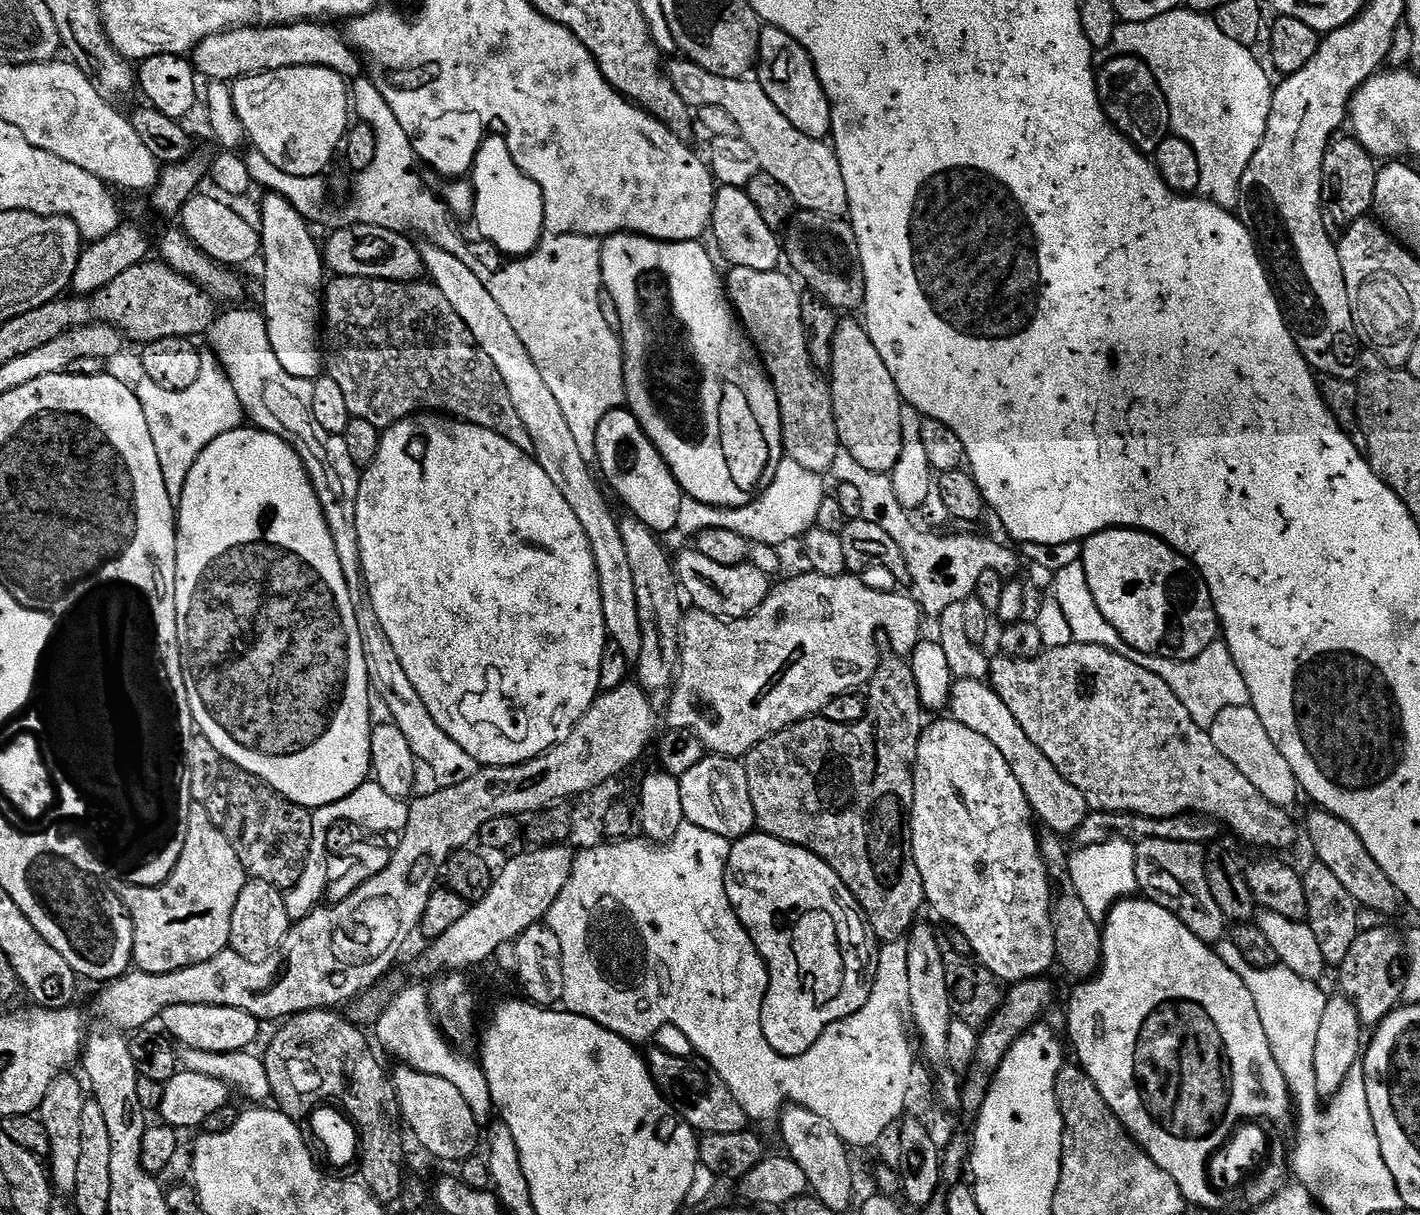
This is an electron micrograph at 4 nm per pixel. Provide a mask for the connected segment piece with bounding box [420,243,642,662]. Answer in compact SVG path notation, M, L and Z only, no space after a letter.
M425 243L420 248L420 256L424 259L424 270L431 283L435 284L438 290L442 290L442 294L446 294L446 302L450 302L450 306L458 310L458 318L462 318L470 334L474 334L474 342L478 342L478 346L486 350L490 362L494 362L494 370L502 374L502 382L510 393L510 402L514 402L514 410L518 418L522 418L522 426L526 426L527 443L532 443L531 455L538 462L538 466L546 470L550 482L558 486L562 498L566 498L570 510L574 510L574 515L578 517L582 530L586 530L586 538L590 538L590 550L594 554L594 566L598 570L602 614L608 639L618 645L630 662L635 662L638 654L642 654L638 597L634 594L630 558L627 557L626 546L622 543L620 520L612 513L612 508L604 497L605 489L596 485L596 480L588 469L591 468L590 461L582 458L578 451L578 442L574 442L574 433L570 431L550 386L546 386L538 366L534 366L534 358L530 358L530 350L522 346L522 338L518 338L514 326L510 326L510 321L506 319L506 314L502 314L502 306L494 302L481 273L470 270L466 262L454 258L454 254L433 244Z

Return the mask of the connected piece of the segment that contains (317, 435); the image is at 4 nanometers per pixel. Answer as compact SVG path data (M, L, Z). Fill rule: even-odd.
M257 309L254 310L232 310L226 313L221 319L220 317L213 323L208 339L210 338L211 349L216 353L217 360L224 367L224 372L231 380L234 386L234 392L238 396L240 405L244 408L245 415L249 421L263 432L272 433L275 436L282 437L285 442L295 449L300 456L301 462L305 465L310 462L310 466L304 466L308 471L308 477L312 480L312 486L316 490L316 497L320 499L320 505L324 511L324 517L328 523L330 534L334 538L334 550L338 550L338 562L342 562L342 574L348 572L346 577L346 586L352 584L350 590L350 602L356 600L356 588L360 588L360 592L368 593L368 587L364 581L364 571L362 570L362 554L358 550L358 522L356 521L356 503L358 502L358 486L362 475L361 469L354 466L354 462L348 460L348 451L344 449L343 435L327 432L321 428L314 420L312 413L312 395L314 393L314 383L311 380L300 379L290 376L282 364L278 362L276 354L272 348L267 332L267 322L263 313ZM324 440L336 440L336 448L338 448L338 456L332 458L332 466L326 466L324 462L328 460L324 456L326 450L322 450ZM342 476L342 498L340 496L340 488L338 492L326 492L326 486L332 484L332 478L340 480Z

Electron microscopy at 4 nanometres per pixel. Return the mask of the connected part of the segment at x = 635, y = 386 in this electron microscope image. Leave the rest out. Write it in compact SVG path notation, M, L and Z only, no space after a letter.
M618 232L618 233L615 233L615 234L613 234L613 235L610 235L610 236L605 236L605 237L603 237L603 240L602 240L602 243L601 243L601 245L600 245L600 257L601 257L601 258L602 258L602 278L603 278L603 279L604 279L604 287L603 287L603 291L604 291L604 292L605 292L605 293L606 293L606 296L607 296L607 299L608 299L608 300L609 300L609 301L610 301L610 304L611 304L611 300L610 300L610 299L612 299L612 304L613 304L613 306L614 306L614 307L616 307L616 316L617 316L617 317L616 317L616 316L615 316L615 319L616 319L616 320L617 320L617 321L618 321L618 335L619 335L619 337L620 337L620 345L621 345L621 346L623 346L623 347L624 347L624 399L625 399L625 401L626 401L626 407L627 407L627 409L628 409L628 411L630 411L630 412L632 412L632 413L633 413L633 414L634 414L634 418L636 418L636 419L637 419L637 420L638 420L638 422L639 422L639 423L640 423L640 425L641 425L641 426L642 426L642 430L643 430L643 431L644 431L644 433L645 433L645 434L646 434L646 438L650 438L650 442L654 442L654 446L655 446L655 447L656 447L656 449L657 449L657 450L658 450L658 454L662 454L662 458L663 458L663 459L664 459L664 461L665 461L665 462L666 462L666 466L667 466L667 467L668 467L668 468L669 468L669 470L670 470L670 471L672 471L672 473L673 473L673 474L674 474L674 478L675 478L675 479L676 479L676 481L677 481L677 482L678 482L678 486L679 486L679 487L680 487L680 491L681 491L681 492L683 492L683 493L684 493L684 495L685 495L685 496L689 496L689 497L690 497L690 498L694 498L694 499L695 499L695 500L697 500L697 501L698 501L698 502L702 502L702 503L703 503L703 504L709 504L709 505L710 505L710 506L718 506L718 507L719 507L719 508L741 508L741 507L742 507L742 506L746 506L746 505L747 505L747 504L749 504L749 502L751 502L751 500L753 500L753 498L754 498L754 497L755 497L755 496L756 496L756 495L757 495L757 492L758 492L758 490L760 490L760 489L763 489L763 488L764 488L764 487L765 487L765 484L766 484L766 481L767 481L767 480L768 480L768 479L769 479L769 478L771 478L771 477L773 477L773 476L775 476L775 474L776 474L776 468L777 468L777 467L778 467L778 465L779 465L779 464L780 464L780 462L781 462L781 460L783 460L783 459L785 459L785 454L784 454L784 439L783 439L783 438L782 438L782 422L781 422L781 421L780 421L780 411L779 411L779 410L778 410L778 394L777 394L777 393L776 393L776 391L775 391L775 390L774 390L774 386L773 386L773 385L772 385L772 382L771 382L771 380L769 380L769 379L768 379L768 374L767 374L767 372L765 372L765 370L764 370L764 365L763 365L763 364L761 364L761 363L760 363L760 357L759 357L759 356L757 356L757 355L756 355L756 347L754 347L754 345L752 345L752 341L751 341L751 340L749 340L749 339L748 339L748 333L747 333L747 332L745 332L745 331L744 331L744 329L743 329L743 327L742 327L742 325L741 325L741 323L740 323L740 321L739 321L739 319L738 319L738 317L737 317L737 315L736 315L736 313L735 313L735 311L734 311L734 309L733 309L733 307L732 307L732 305L731 305L731 303L730 303L730 301L729 301L729 298L728 298L728 294L727 294L727 291L725 291L725 289L724 289L724 288L723 288L723 287L722 287L722 276L721 276L721 273L720 273L720 276L719 276L719 274L718 274L718 273L716 273L716 264L715 264L715 262L714 262L714 261L712 261L712 256L711 256L711 254L710 254L710 253L708 253L708 252L707 252L707 250L706 250L706 249L704 249L704 248L703 248L703 246L702 246L702 245L703 245L703 243L700 243L700 242L697 242L697 241L694 241L694 240L674 240L674 241L671 241L671 240L652 240L652 239L650 239L650 238L649 238L649 237L648 237L648 236L637 236L637 235L636 235L636 233L634 233L634 232Z

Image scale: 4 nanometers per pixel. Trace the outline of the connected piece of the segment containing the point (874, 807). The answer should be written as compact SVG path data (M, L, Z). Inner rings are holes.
M888 654L881 659L876 667L876 673L866 685L866 699L868 709L857 724L830 724L823 716L812 716L807 720L799 720L797 724L790 725L780 732L767 736L758 746L749 750L743 757L742 763L746 770L746 782L750 782L750 802L754 802L754 814L756 815L756 828L765 832L767 836L778 838L787 844L793 844L799 848L805 848L807 852L814 853L848 888L848 896L860 903L864 911L863 919L866 921L871 935L877 941L904 940L912 925L917 921L920 907L925 907L924 887L922 886L922 874L918 874L918 866L912 857L912 841L910 839L910 816L912 803L914 802L914 782L912 781L912 764L916 761L916 747L920 741L920 735L926 727L926 709L919 700L918 685L914 682L914 673L909 661L905 657Z

